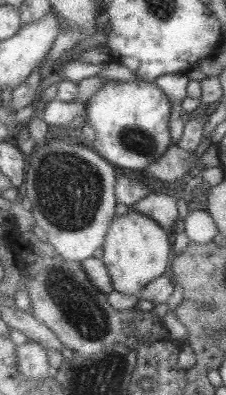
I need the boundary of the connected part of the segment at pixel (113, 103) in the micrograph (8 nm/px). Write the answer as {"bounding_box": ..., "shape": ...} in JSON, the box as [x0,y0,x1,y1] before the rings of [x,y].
{"bounding_box":[85,78,171,171],"shape":[[[136,78],[133,82],[108,80],[85,103],[85,126],[90,126],[96,133],[93,149],[110,164],[130,170],[144,171],[151,162],[160,158],[171,145],[169,135],[170,103],[164,92],[156,89],[152,82]]]}

